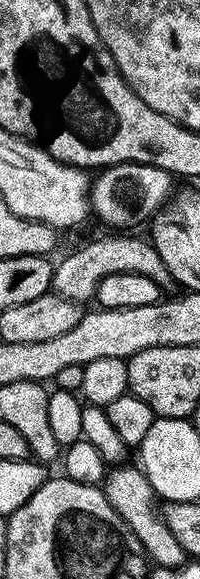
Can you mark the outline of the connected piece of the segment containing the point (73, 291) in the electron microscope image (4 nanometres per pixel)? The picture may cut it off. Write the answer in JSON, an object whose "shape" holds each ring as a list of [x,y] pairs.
{"shape":[[[111,235],[115,237],[95,237],[88,245],[72,251],[68,257],[63,257],[54,266],[51,289],[60,293],[65,299],[76,303],[90,302],[94,298],[97,287],[105,275],[117,275],[118,273],[140,273],[153,283],[161,287],[172,284],[169,271],[165,263],[161,263],[161,255],[157,255],[155,246],[150,240],[139,237],[127,237],[131,235]]]}

